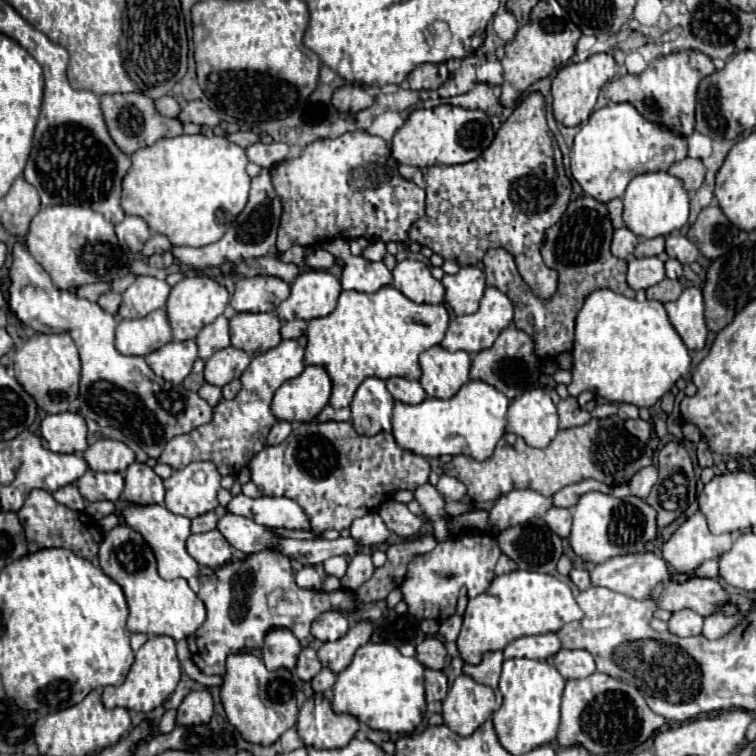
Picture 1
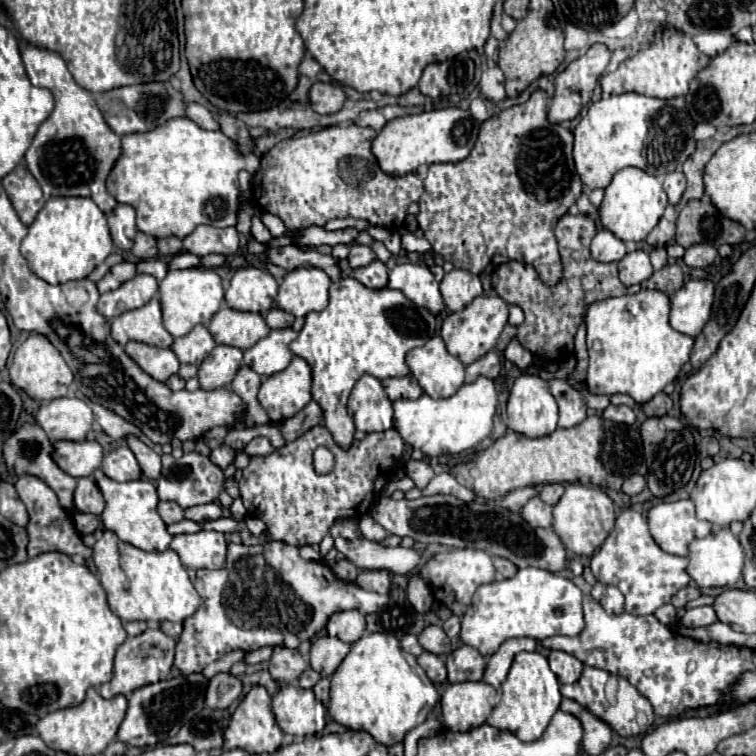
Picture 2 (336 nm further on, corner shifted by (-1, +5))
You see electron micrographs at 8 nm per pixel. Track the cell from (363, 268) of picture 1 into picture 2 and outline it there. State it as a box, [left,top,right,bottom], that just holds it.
[353,259,387,289]

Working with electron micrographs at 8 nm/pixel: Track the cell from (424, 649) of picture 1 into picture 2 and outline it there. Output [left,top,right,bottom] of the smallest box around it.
[419,625,451,655]

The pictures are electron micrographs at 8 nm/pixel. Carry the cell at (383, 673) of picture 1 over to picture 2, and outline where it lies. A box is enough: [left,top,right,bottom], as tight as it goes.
[329,633,439,747]

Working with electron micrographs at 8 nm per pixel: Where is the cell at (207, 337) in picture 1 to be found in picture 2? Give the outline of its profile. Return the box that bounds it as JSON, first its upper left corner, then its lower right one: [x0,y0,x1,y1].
[171,325,215,365]

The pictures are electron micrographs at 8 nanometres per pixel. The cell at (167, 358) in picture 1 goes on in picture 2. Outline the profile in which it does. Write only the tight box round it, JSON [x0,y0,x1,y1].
[125,341,179,381]

